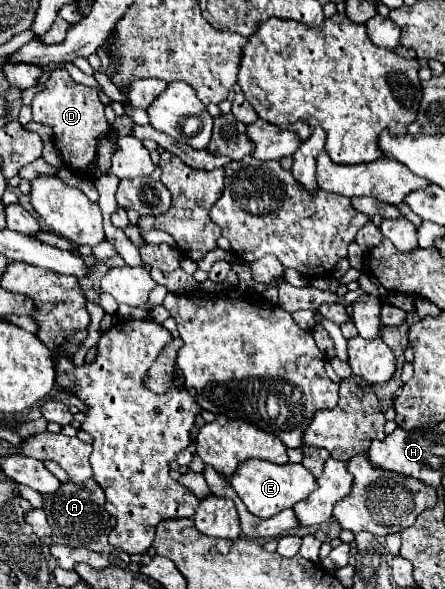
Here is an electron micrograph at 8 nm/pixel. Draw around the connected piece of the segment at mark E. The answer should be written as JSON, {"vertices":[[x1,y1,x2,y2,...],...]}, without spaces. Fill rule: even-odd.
{"vertices":[[247,459,241,467,237,467,235,475,232,476,226,478,226,481,235,489,235,493,245,503,245,507,261,519,273,517,275,513,293,507,295,503,307,499,313,489,317,489,317,481,311,475,311,471,307,471,299,463,273,465,273,463,261,461,261,459]]}

